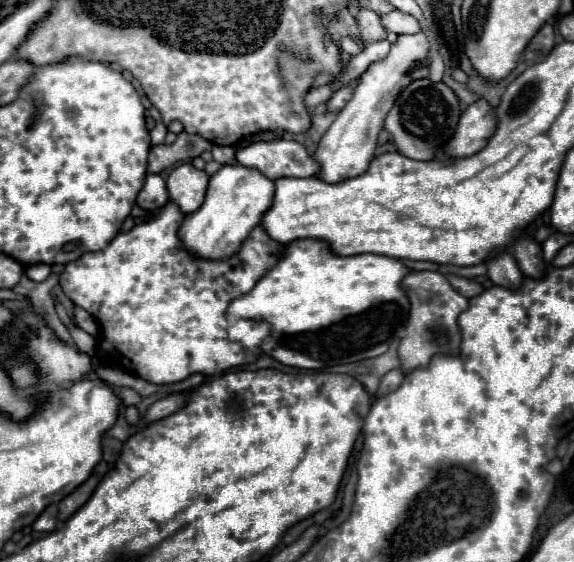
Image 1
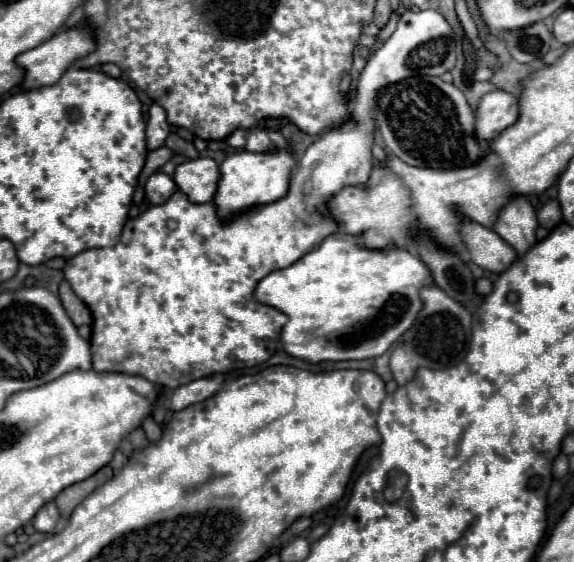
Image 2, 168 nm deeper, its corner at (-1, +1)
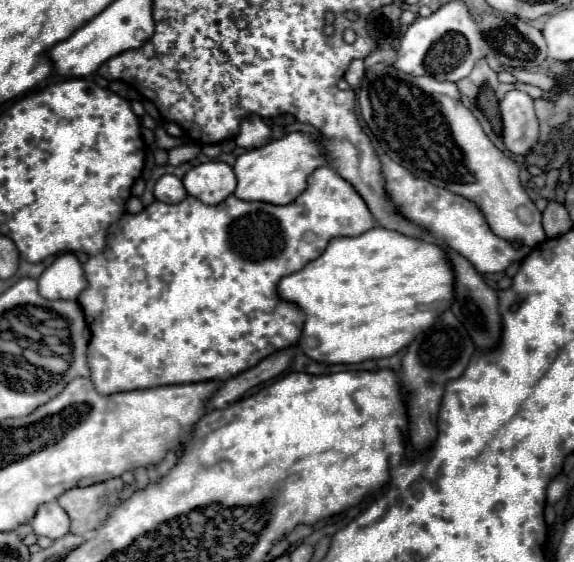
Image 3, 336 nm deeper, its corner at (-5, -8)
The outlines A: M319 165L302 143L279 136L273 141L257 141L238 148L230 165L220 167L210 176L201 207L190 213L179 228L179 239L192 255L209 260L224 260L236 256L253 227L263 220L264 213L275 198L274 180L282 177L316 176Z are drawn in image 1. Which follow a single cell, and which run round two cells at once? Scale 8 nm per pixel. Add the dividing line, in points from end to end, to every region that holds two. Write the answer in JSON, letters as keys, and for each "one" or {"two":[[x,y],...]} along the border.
{"A":{"two":[[233,160],[240,164],[254,167],[264,176],[274,179]]}}

